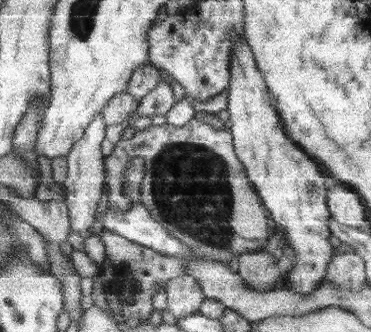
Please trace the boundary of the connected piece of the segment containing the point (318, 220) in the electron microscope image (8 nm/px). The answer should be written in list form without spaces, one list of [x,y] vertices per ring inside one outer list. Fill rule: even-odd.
[[[236,34],[235,38],[227,107],[235,151],[263,204],[271,211],[276,224],[282,226],[288,246],[295,252],[295,262],[287,275],[289,286],[295,292],[311,294],[326,283],[328,266],[334,257],[334,245],[330,241],[332,214],[328,207],[331,186],[327,186],[319,164],[292,138],[287,138],[285,124],[269,102],[266,77],[258,67],[251,45],[244,34]]]

